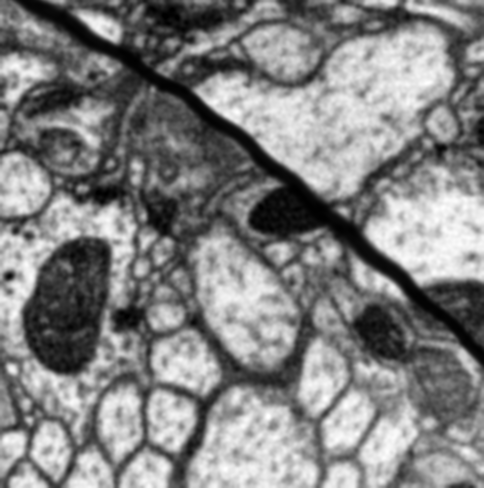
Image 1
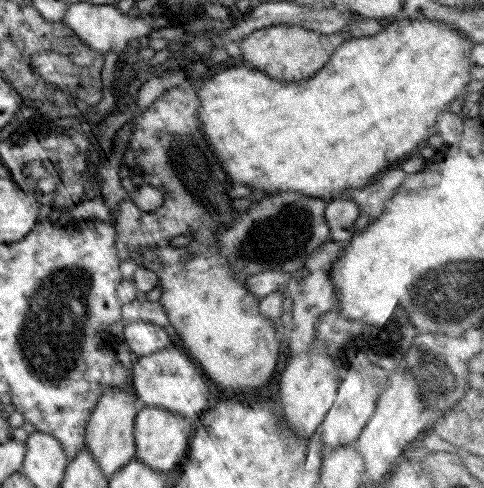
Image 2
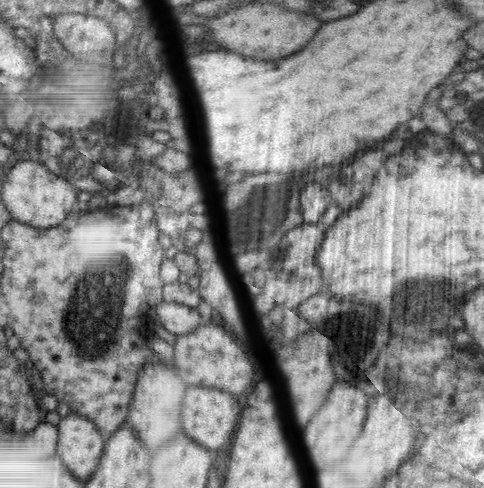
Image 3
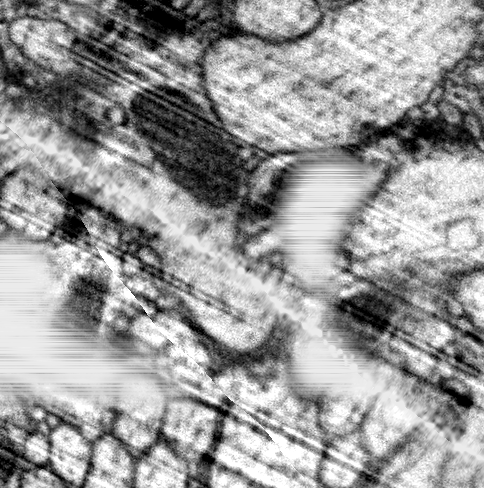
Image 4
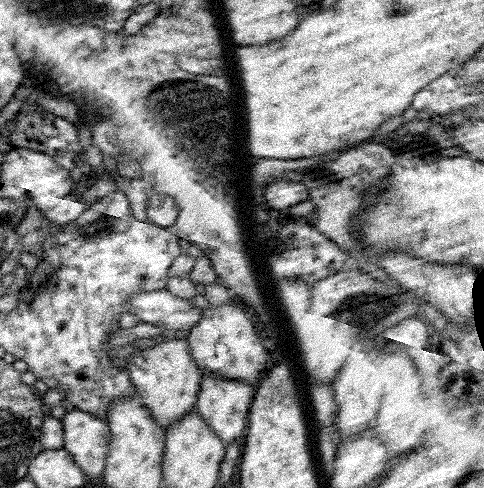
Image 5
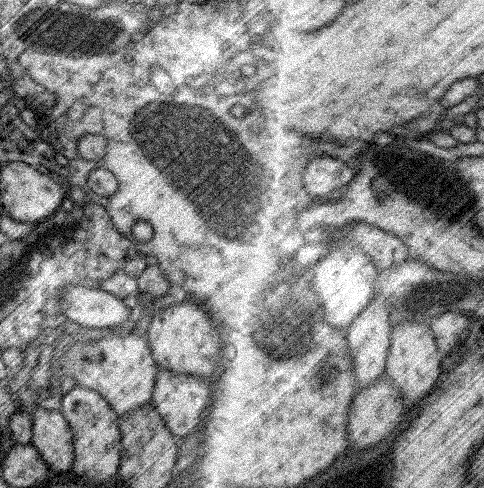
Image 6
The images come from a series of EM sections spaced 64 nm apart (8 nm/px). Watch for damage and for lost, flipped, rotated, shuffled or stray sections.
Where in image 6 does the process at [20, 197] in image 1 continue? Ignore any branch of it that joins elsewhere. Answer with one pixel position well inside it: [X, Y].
[27, 196]

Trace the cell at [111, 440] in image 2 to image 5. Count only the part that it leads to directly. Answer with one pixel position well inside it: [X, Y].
[168, 381]

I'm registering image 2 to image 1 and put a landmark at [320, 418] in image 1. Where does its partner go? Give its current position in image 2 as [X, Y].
[304, 445]

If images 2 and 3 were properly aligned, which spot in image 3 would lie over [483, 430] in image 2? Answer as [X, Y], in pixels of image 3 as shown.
[450, 443]

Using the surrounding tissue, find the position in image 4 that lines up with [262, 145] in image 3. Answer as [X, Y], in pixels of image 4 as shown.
[276, 130]

